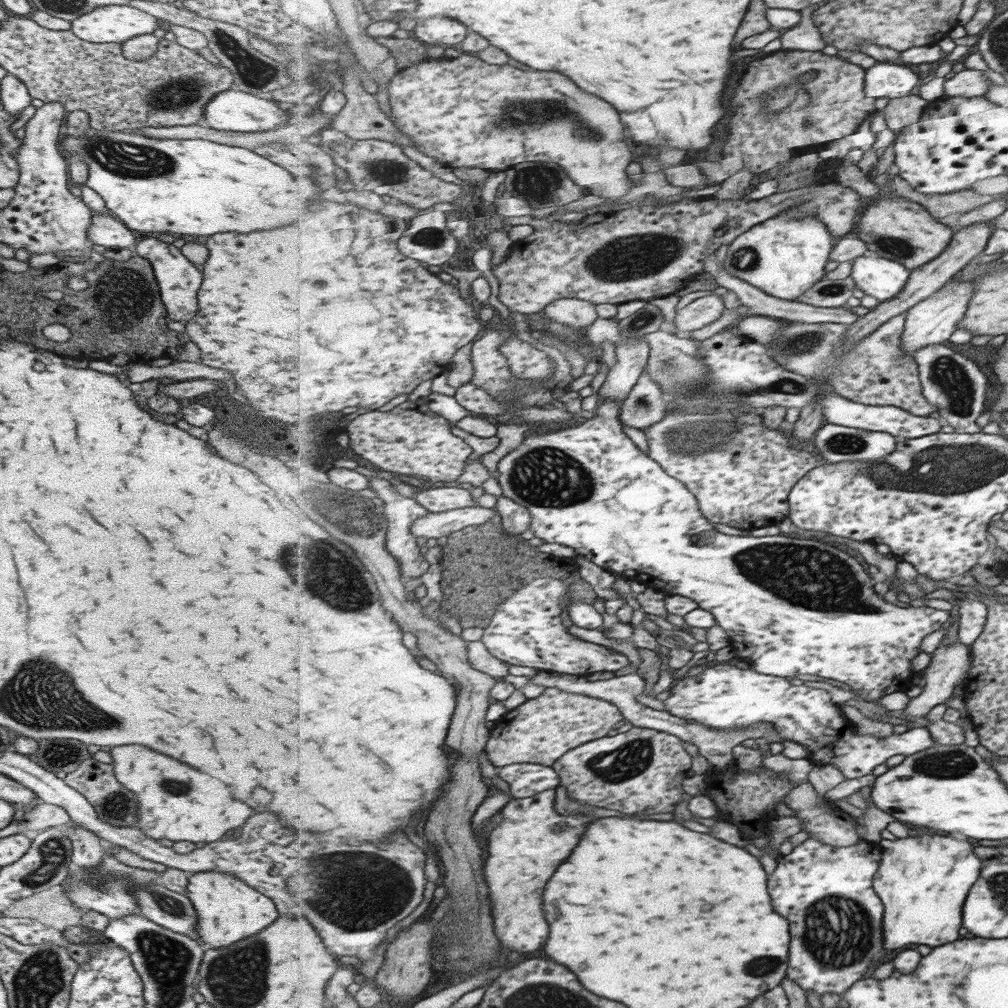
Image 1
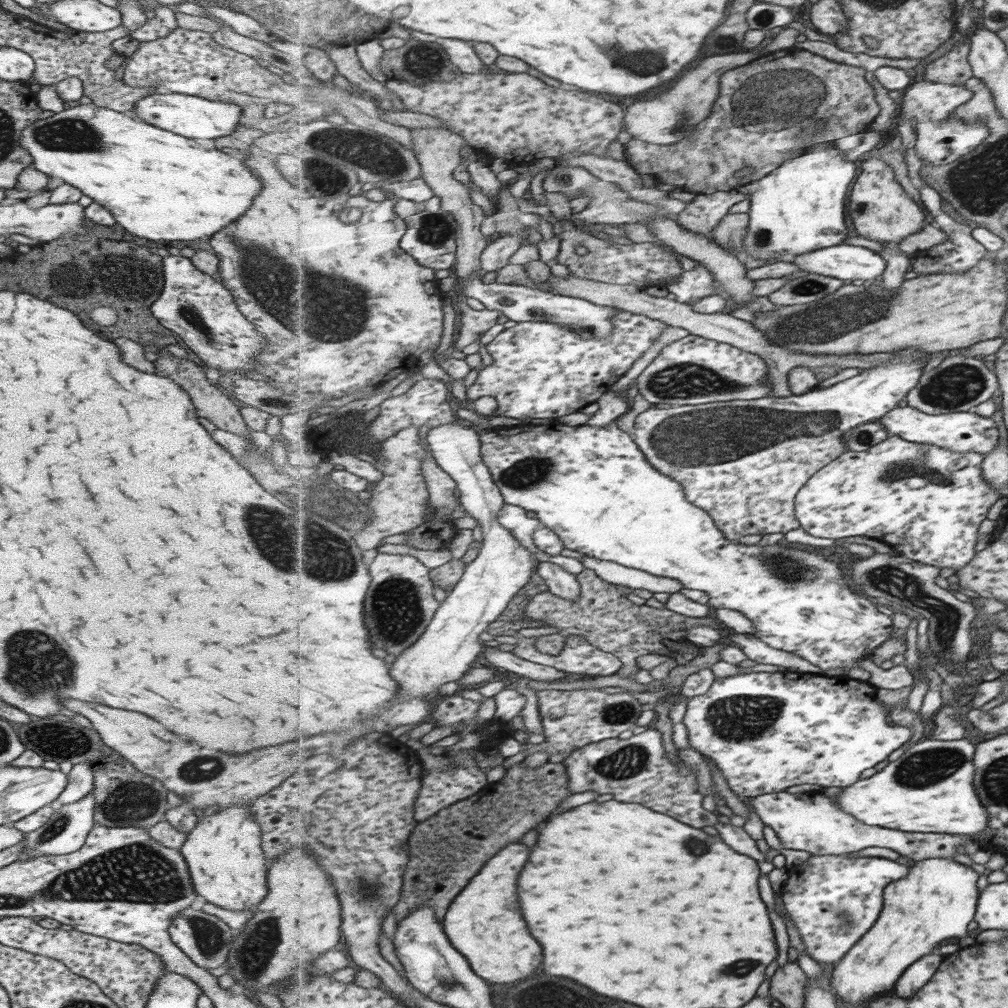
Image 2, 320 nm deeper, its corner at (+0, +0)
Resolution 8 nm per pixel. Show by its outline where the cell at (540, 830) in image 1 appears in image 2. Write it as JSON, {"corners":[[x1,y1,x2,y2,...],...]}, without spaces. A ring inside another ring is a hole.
{"corners":[[523,844,503,848,471,879,444,916,443,924,453,944,471,960,480,977,495,984,517,984,535,974,543,962,543,948,531,936,521,914,517,896,517,880,531,850]]}

